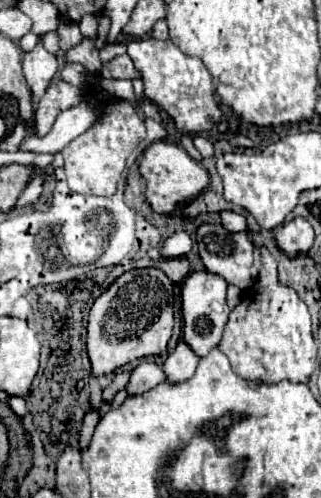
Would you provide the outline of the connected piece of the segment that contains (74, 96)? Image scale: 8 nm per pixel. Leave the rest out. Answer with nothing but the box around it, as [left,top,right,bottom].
[35,81,81,137]

